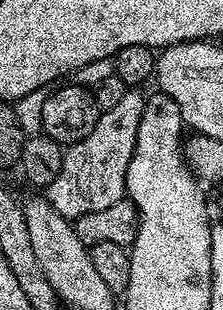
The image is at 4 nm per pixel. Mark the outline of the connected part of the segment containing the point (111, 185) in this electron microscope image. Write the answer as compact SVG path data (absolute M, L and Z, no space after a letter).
M127 90L123 100L110 111L103 111L99 114L98 123L78 143L69 144L65 148L63 157L63 167L59 175L51 181L45 188L44 198L47 203L54 206L55 211L59 213L71 213L75 216L82 215L85 211L95 211L96 209L108 209L108 205L116 205L126 195L126 174L128 165L134 156L134 147L138 144L138 130L142 114L146 109L147 96L137 95L137 90Z

